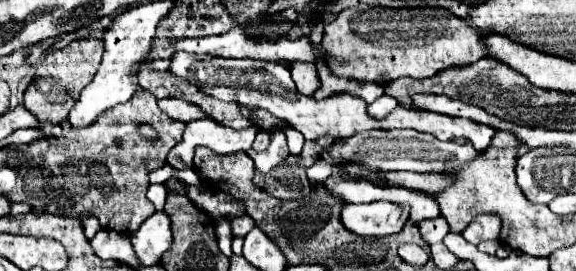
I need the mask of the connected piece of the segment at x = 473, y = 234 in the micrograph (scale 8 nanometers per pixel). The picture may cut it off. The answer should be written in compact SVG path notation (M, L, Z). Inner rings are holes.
M476 216L476 220L472 220L472 224L468 224L468 228L462 232L464 240L468 240L470 244L478 244L482 240L496 240L498 234L500 234L498 216Z

